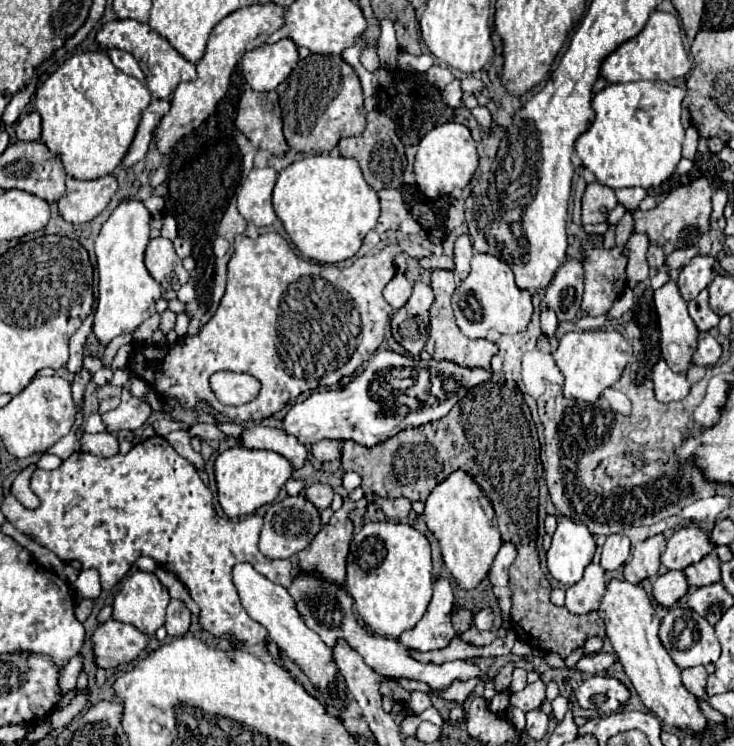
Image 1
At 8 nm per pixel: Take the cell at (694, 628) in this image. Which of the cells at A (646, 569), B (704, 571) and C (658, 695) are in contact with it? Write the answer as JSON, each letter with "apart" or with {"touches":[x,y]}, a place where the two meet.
{"A":"apart","B":"apart","C":{"touches":[665,648]}}

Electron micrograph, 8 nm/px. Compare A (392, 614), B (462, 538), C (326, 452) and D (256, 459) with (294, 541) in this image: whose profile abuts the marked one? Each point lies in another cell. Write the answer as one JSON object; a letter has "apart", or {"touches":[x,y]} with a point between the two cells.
{"A":"apart","B":"apart","C":"apart","D":{"touches":[274,501]}}

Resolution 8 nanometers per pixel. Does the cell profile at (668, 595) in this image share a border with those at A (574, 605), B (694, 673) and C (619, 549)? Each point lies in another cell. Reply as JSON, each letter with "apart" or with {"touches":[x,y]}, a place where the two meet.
{"A":"apart","B":"apart","C":"apart"}

